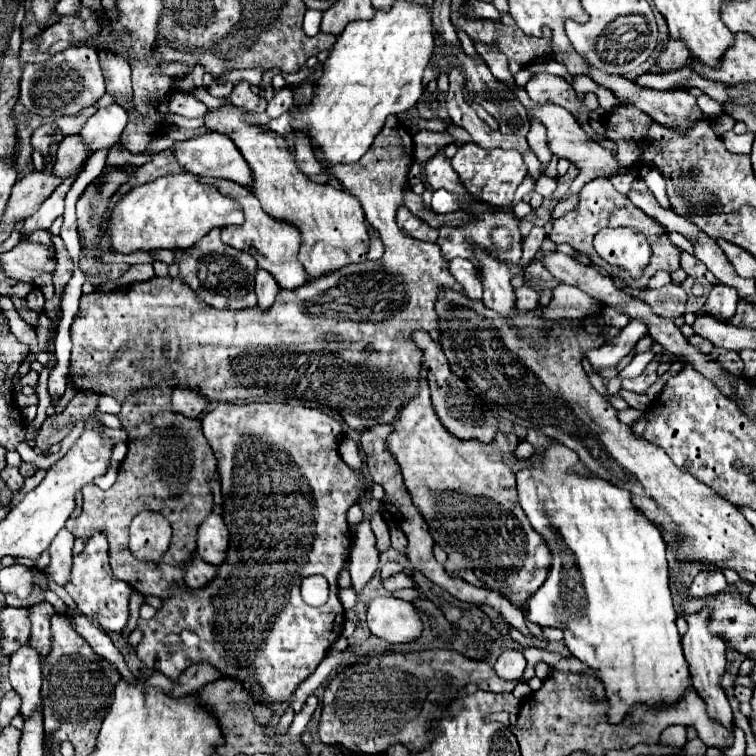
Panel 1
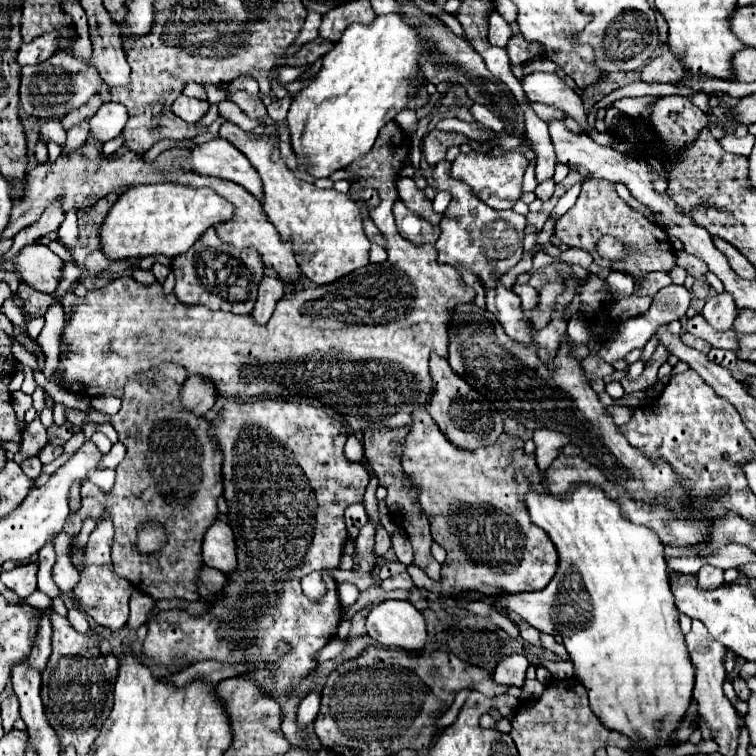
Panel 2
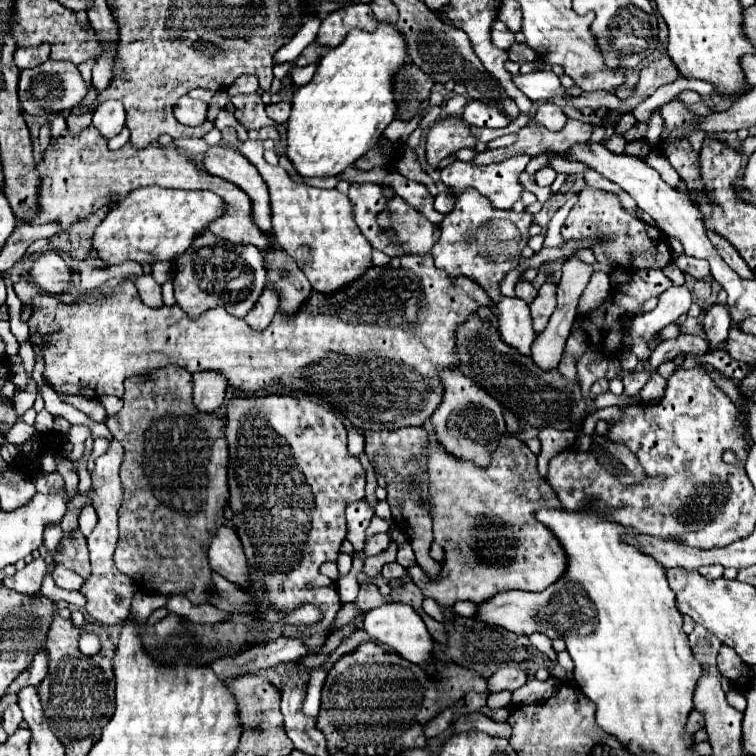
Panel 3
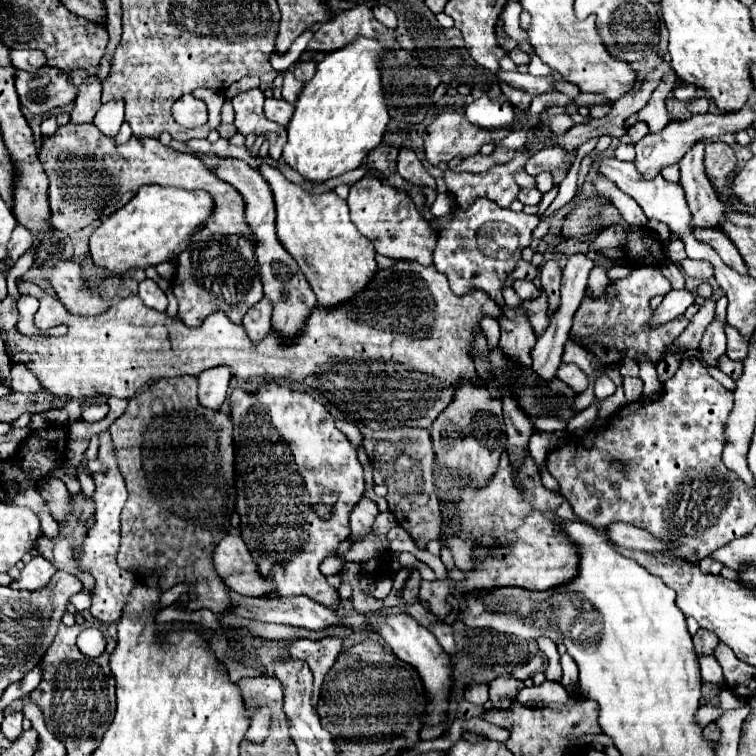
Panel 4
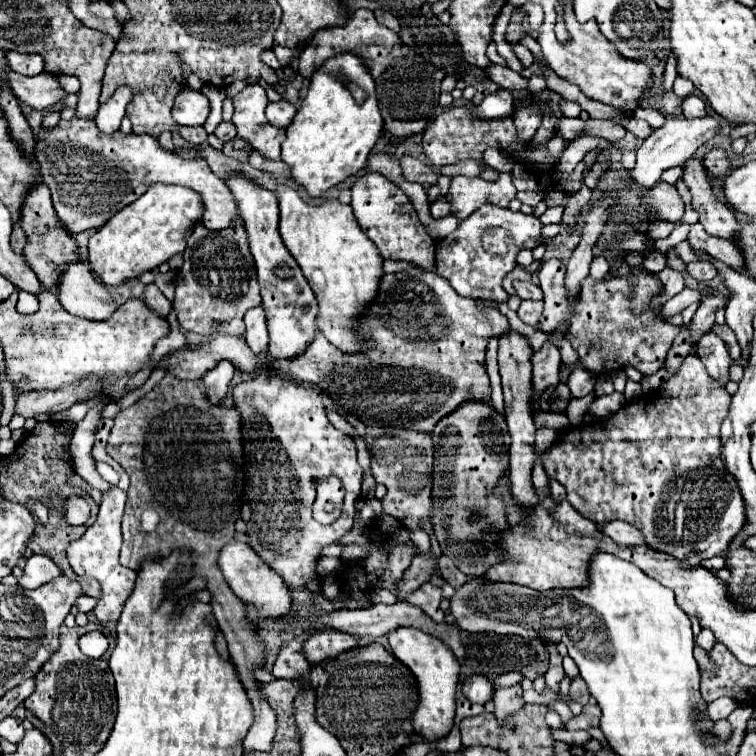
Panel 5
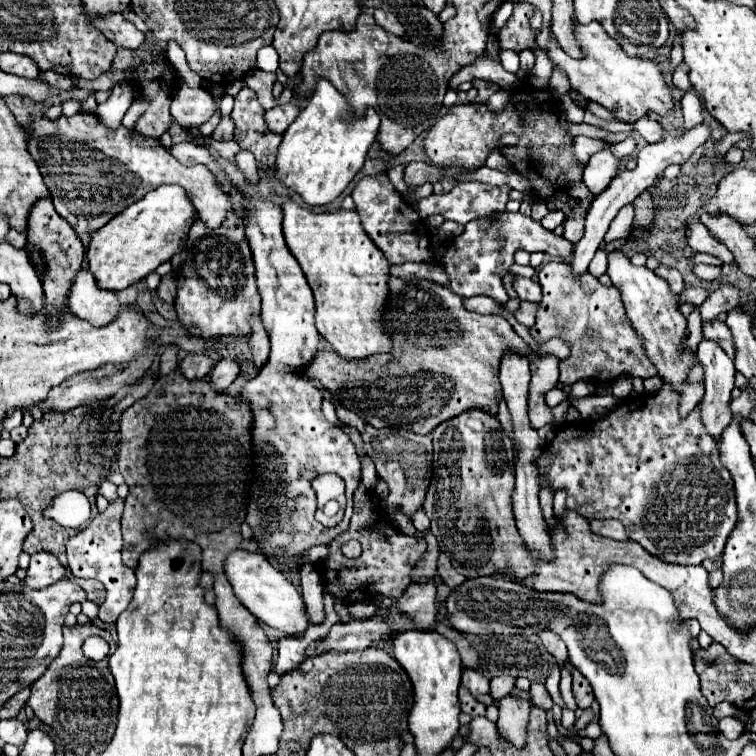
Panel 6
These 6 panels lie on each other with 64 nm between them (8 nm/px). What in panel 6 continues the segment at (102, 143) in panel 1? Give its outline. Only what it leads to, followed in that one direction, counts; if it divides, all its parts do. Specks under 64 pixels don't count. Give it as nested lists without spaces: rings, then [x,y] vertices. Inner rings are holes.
[[[124,80],[124,82],[118,82],[118,84],[112,88],[110,98],[108,98],[104,104],[98,106],[98,110],[96,110],[98,120],[100,120],[108,130],[120,128],[122,118],[124,118],[126,110],[132,106],[134,98],[136,98],[136,88],[132,88],[132,84],[128,84],[126,80]]]

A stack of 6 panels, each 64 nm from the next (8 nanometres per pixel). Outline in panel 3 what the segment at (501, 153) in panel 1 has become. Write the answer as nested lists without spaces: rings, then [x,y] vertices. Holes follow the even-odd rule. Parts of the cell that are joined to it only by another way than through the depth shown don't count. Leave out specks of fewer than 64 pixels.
[[[518,154],[518,156],[512,156],[504,162],[498,162],[498,164],[488,164],[488,166],[478,166],[474,162],[462,162],[462,160],[456,160],[452,162],[446,170],[442,170],[442,180],[444,184],[452,184],[452,188],[476,188],[482,196],[486,196],[494,208],[500,208],[500,210],[510,210],[514,206],[516,200],[520,200],[520,194],[524,190],[524,186],[520,184],[520,174],[524,172],[526,164],[530,162],[530,156],[526,154]]]

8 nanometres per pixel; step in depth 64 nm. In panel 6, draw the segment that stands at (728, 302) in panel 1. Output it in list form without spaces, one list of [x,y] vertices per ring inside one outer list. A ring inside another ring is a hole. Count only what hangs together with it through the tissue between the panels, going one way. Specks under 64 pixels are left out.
[[[702,340],[698,344],[696,356],[700,364],[704,366],[704,404],[702,404],[702,416],[708,432],[720,440],[720,432],[724,430],[724,424],[728,424],[728,404],[730,404],[730,392],[734,388],[734,362],[728,358],[728,354],[718,346],[714,340]]]

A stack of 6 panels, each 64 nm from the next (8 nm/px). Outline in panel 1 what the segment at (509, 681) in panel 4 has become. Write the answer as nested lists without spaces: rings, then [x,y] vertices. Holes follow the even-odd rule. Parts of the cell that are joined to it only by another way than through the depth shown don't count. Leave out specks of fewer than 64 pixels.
[[[504,650],[498,656],[494,668],[496,668],[496,674],[504,680],[518,680],[518,678],[522,678],[522,672],[526,668],[526,660],[516,650]]]

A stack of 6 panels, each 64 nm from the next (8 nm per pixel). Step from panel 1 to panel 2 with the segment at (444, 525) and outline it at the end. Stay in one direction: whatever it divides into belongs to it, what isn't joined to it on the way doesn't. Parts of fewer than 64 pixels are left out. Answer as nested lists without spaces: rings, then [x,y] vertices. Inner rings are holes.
[[[418,404],[412,410],[412,420],[408,424],[408,434],[402,440],[402,468],[408,474],[412,486],[418,492],[418,504],[426,512],[430,520],[430,530],[434,542],[438,542],[446,552],[446,562],[442,564],[442,582],[429,578],[418,566],[407,566],[407,573],[416,586],[428,588],[429,591],[452,596],[452,592],[460,590],[476,590],[484,594],[516,594],[542,590],[556,572],[556,550],[548,536],[536,528],[528,512],[524,508],[524,492],[526,484],[532,478],[540,478],[540,470],[536,466],[536,458],[524,454],[524,442],[518,436],[502,434],[492,446],[464,450],[454,446],[432,420],[424,404]],[[480,552],[520,552],[512,554],[516,558],[508,558],[506,554],[480,554]]]

